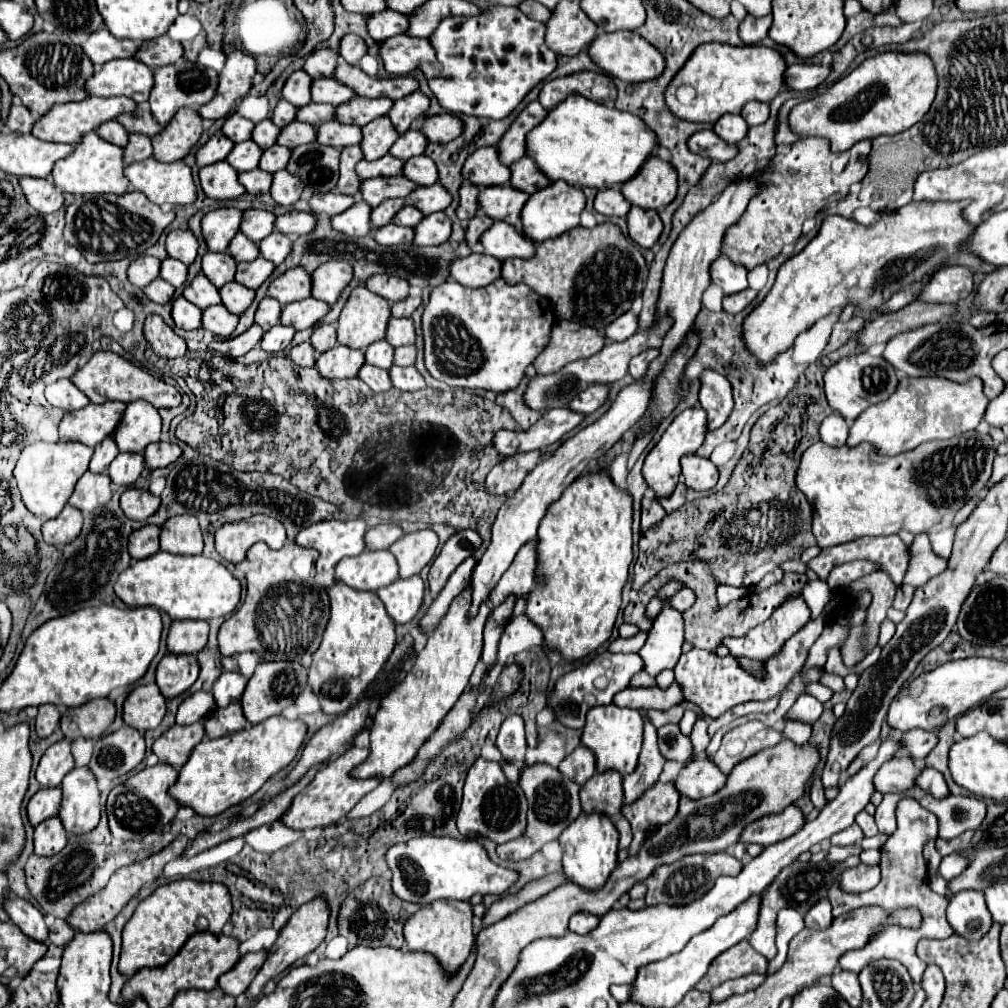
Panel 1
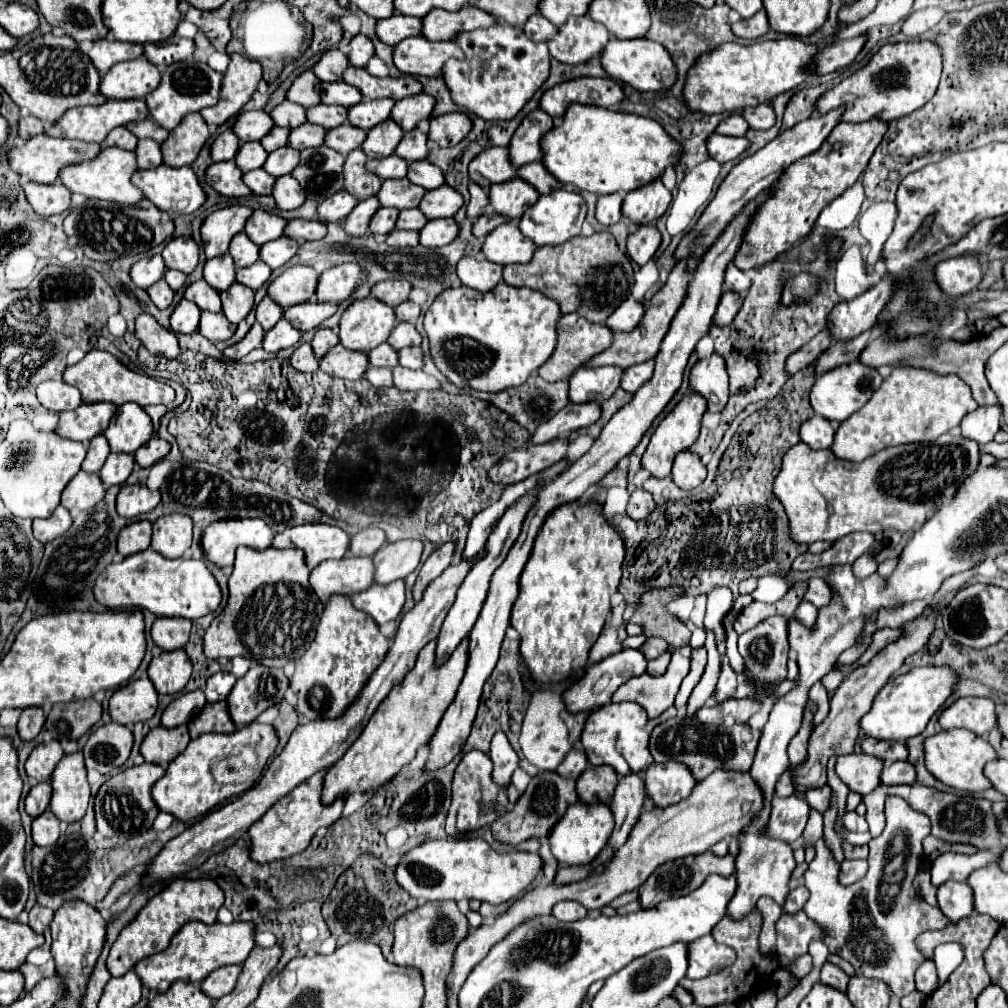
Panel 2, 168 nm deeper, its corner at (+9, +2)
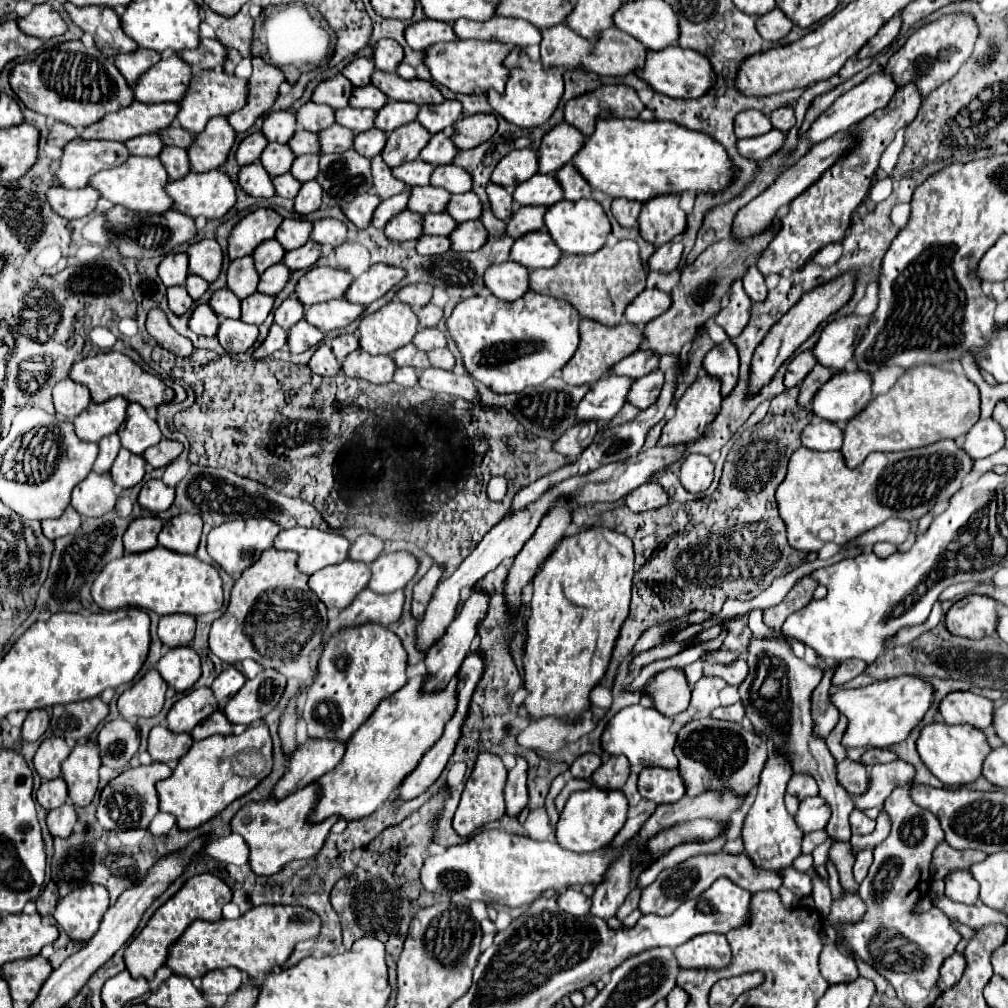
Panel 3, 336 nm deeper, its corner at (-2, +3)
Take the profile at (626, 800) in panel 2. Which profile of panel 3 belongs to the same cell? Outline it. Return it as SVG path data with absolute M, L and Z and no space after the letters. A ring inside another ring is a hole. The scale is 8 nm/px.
M623 856L621 860L617 860L617 864L609 868L605 882L601 882L593 894L593 906L591 906L593 916L599 916L603 920L615 916L617 908L625 902L627 894L633 890L629 866L631 866L629 856Z

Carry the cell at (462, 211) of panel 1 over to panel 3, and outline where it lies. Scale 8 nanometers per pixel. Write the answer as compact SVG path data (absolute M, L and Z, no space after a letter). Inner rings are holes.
M489 184L487 194L489 194L489 200L491 200L493 214L507 222L509 216L513 216L513 196L511 196L511 192L505 190L503 186Z

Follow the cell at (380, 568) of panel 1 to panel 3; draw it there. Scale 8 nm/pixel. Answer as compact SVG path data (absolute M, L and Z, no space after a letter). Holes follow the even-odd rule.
M343 560L341 564L333 564L321 572L315 572L309 578L309 588L327 608L343 610L363 588L367 588L369 578L371 570L367 564Z

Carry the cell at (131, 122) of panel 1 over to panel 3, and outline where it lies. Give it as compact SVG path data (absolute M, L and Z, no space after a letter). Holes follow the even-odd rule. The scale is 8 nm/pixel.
M169 126L169 128L161 130L159 136L161 136L161 140L165 140L167 146L179 146L179 148L185 148L185 150L187 150L187 148L193 144L193 140L195 140L195 134L183 130L183 128L179 128L179 126L177 126L177 128L175 128L175 126Z

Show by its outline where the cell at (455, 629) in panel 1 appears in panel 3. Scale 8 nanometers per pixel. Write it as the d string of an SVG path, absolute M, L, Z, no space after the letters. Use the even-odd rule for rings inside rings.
M457 676L439 692L421 692L421 686L425 682L423 678L411 678L401 690L397 690L395 694L391 694L389 698L383 698L379 702L379 706L373 710L373 714L369 716L369 720L365 720L365 724L361 724L361 728L349 738L347 742L347 750L343 760L325 776L317 778L317 784L321 786L321 796L317 806L311 812L311 822L323 822L329 816L341 816L345 820L357 820L357 818L365 818L369 814L373 814L391 794L391 790L403 782L403 778L419 764L419 760L423 758L423 754L439 740L443 728L445 728L445 720L449 720L453 716L455 704L457 704Z

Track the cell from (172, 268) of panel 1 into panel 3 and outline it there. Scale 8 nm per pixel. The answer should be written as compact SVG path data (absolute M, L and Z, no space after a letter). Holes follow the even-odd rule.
M191 274L191 276L187 278L187 282L185 282L185 288L187 288L187 292L189 292L189 296L191 296L193 300L199 300L199 298L207 292L209 282L203 280L203 278L199 278L199 276L195 276L195 274Z

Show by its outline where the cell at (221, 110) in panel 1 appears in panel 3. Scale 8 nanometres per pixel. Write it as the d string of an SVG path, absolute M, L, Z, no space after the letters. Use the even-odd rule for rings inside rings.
M253 58L253 74L249 80L247 104L239 112L227 116L229 124L237 132L247 132L257 118L265 116L271 110L275 98L279 96L279 84L283 82L285 74L279 68L267 64L263 58Z

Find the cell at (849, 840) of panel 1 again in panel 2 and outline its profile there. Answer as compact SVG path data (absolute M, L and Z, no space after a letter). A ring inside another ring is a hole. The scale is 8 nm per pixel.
M892 795L886 799L886 829L880 837L870 841L870 869L864 879L848 887L840 885L838 863L824 837L816 841L816 857L804 873L804 885L810 891L804 913L828 933L824 939L828 951L852 963L856 973L886 981L898 997L914 991L914 973L924 961L914 939L924 931L944 929L948 925L942 911L928 905L912 887L922 863L922 839L928 835L930 819L924 813L910 809L902 797ZM890 889L900 889L892 905Z

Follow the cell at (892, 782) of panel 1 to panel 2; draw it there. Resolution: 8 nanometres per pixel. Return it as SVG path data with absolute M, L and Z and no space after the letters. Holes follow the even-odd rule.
M864 753L840 755L836 759L838 777L848 785L850 791L856 791L860 795L868 795L882 783L882 769L884 761L878 761L878 757L866 757Z

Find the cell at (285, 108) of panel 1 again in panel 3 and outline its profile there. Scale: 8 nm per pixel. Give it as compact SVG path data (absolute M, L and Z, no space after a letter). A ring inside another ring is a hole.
M307 102L297 110L297 122L301 128L309 130L309 132L323 132L325 128L329 128L331 124L335 124L335 116L333 116L333 108L329 106L321 106L315 102Z

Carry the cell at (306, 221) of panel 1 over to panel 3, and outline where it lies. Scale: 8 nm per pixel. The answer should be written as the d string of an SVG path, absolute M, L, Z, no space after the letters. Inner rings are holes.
M335 218L315 220L311 240L319 242L319 244L331 244L333 248L337 248L339 244L343 244L347 240L347 226Z

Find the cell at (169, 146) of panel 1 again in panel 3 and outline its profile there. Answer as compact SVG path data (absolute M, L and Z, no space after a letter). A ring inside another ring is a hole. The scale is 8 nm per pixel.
M227 118L209 120L207 128L195 136L193 146L187 150L193 172L209 172L217 170L225 164L237 132L231 128Z

